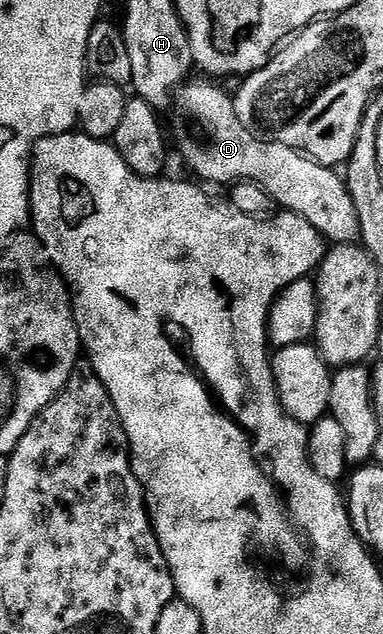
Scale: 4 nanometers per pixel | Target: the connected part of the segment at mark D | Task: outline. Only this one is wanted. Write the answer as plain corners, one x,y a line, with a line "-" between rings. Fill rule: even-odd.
188,79
173,96
173,144
179,147
184,162
200,176
198,179
226,186
240,182
260,184
280,209
305,218
309,226
323,235
324,241
332,245
356,243
361,236
359,215
344,177
340,173
338,176
335,168
315,163
296,148
272,144
269,140
253,135
249,129
241,126
232,93
218,88
214,79
203,79
207,80

